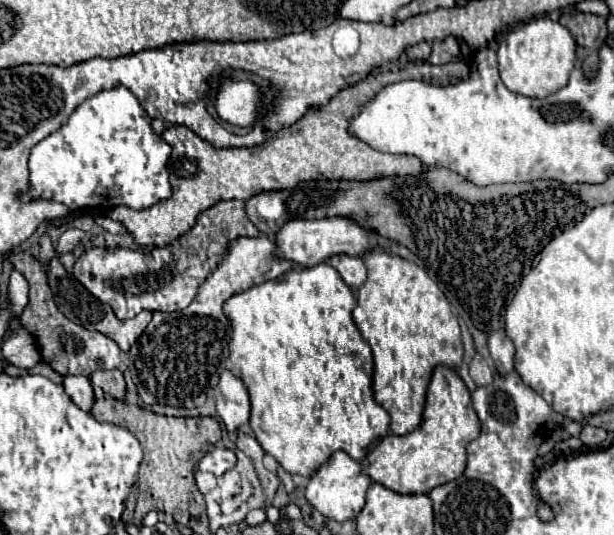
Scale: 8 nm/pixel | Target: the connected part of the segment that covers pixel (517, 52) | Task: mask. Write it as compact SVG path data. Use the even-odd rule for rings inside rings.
M539 16L513 28L499 42L497 58L501 80L515 94L523 94L529 98L547 98L567 84L569 72L573 70L573 64L577 60L575 50L577 44L565 26L553 22L547 16Z

